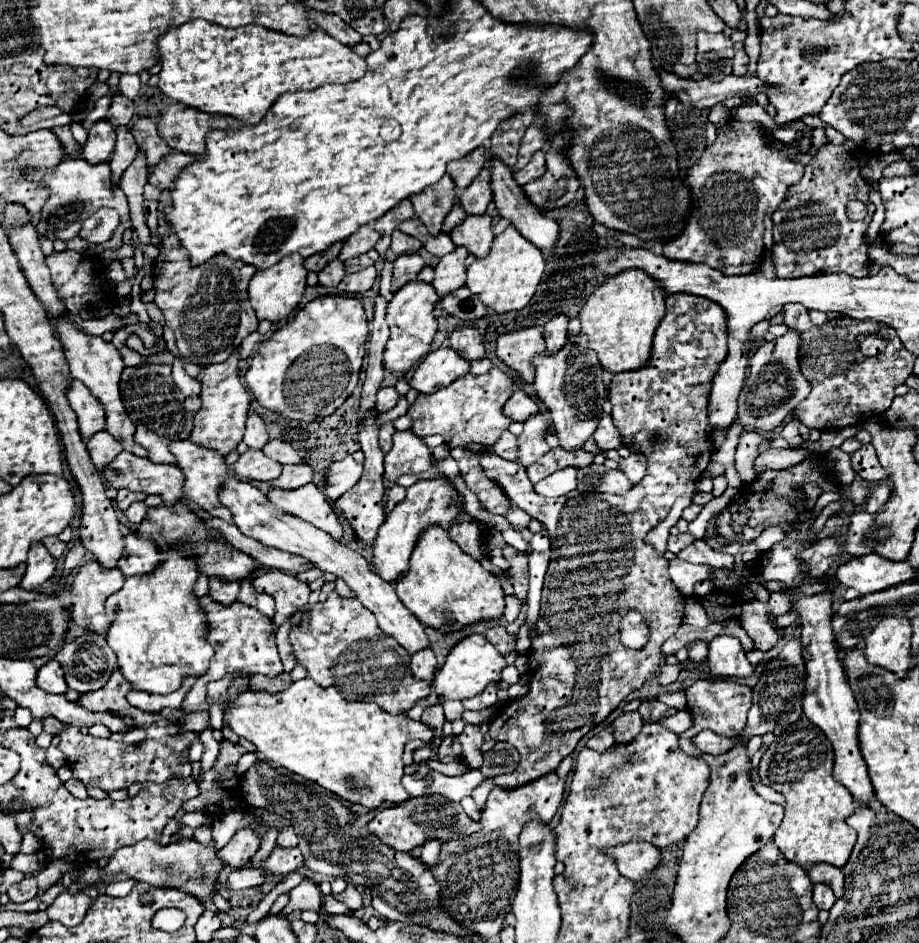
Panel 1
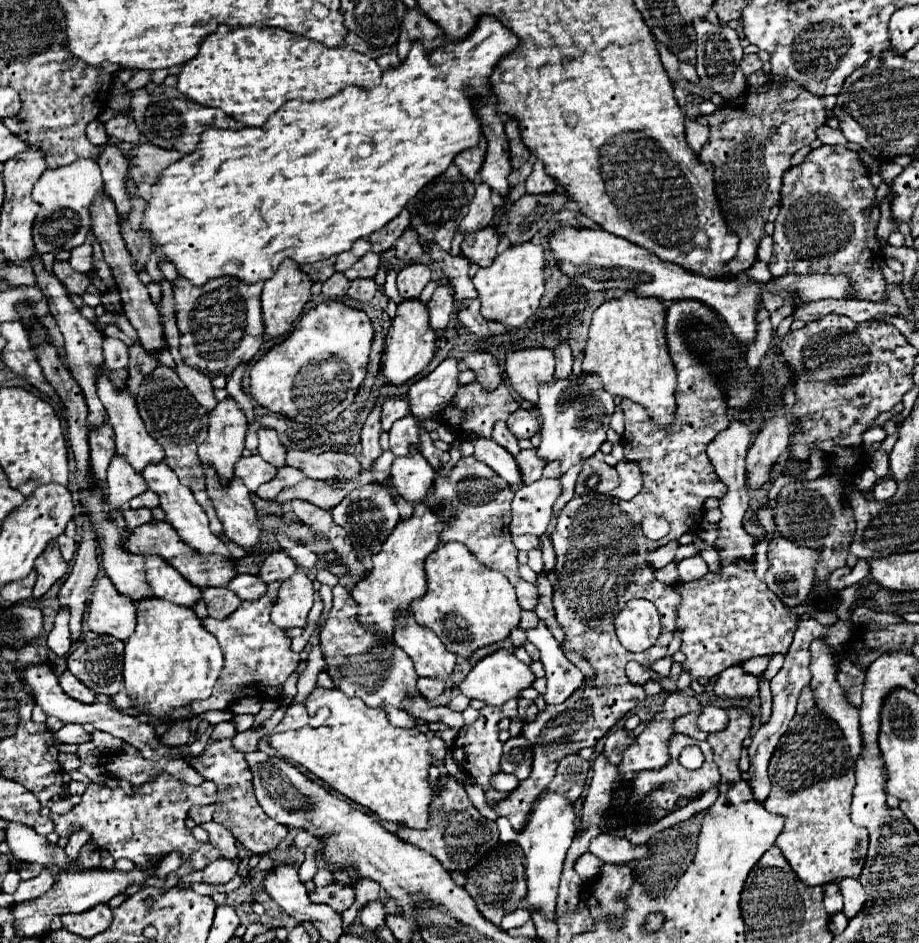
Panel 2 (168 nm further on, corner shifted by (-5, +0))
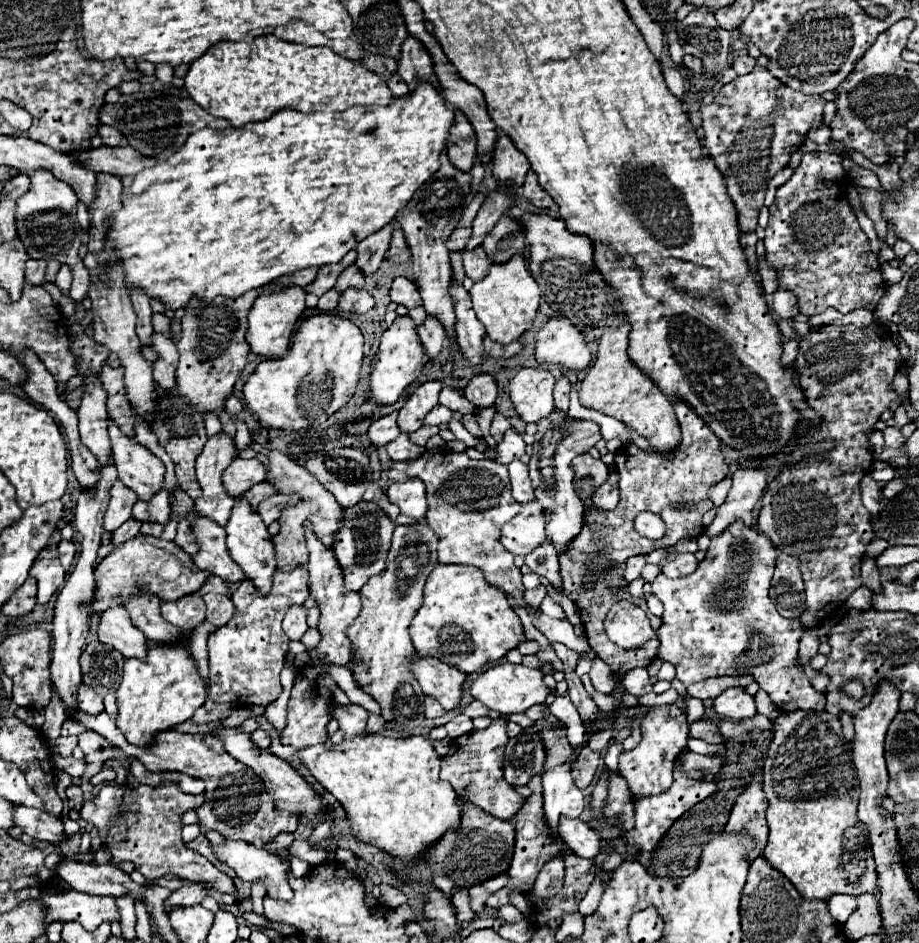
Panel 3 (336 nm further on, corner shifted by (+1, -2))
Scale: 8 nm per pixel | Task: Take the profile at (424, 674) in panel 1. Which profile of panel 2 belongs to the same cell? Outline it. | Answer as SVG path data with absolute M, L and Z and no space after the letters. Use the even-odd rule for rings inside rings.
M419 677L417 689L421 691L421 695L425 695L429 701L433 701L437 695L443 693L445 683L441 679L437 679L437 677Z

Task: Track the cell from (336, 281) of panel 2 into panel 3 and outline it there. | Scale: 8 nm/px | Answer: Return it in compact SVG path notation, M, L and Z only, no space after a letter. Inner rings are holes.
M331 289L331 291L327 291L319 297L317 309L323 311L323 313L333 313L337 309L337 301L339 301L339 293L335 289Z

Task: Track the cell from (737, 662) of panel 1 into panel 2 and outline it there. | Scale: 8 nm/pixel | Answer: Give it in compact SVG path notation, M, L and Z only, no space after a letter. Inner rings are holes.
M743 665L727 667L719 673L715 685L715 695L729 697L729 699L741 699L741 697L757 697L759 695L759 679L751 673L743 671Z

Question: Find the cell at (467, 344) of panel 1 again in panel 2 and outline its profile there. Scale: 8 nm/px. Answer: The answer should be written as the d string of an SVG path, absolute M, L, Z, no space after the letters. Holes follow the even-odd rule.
M475 351L475 353L465 353L463 357L463 363L467 369L475 371L477 375L477 381L485 387L485 389L493 389L497 387L497 383L503 381L501 377L501 371L499 371L499 365L497 365L497 359L487 353L487 351Z

